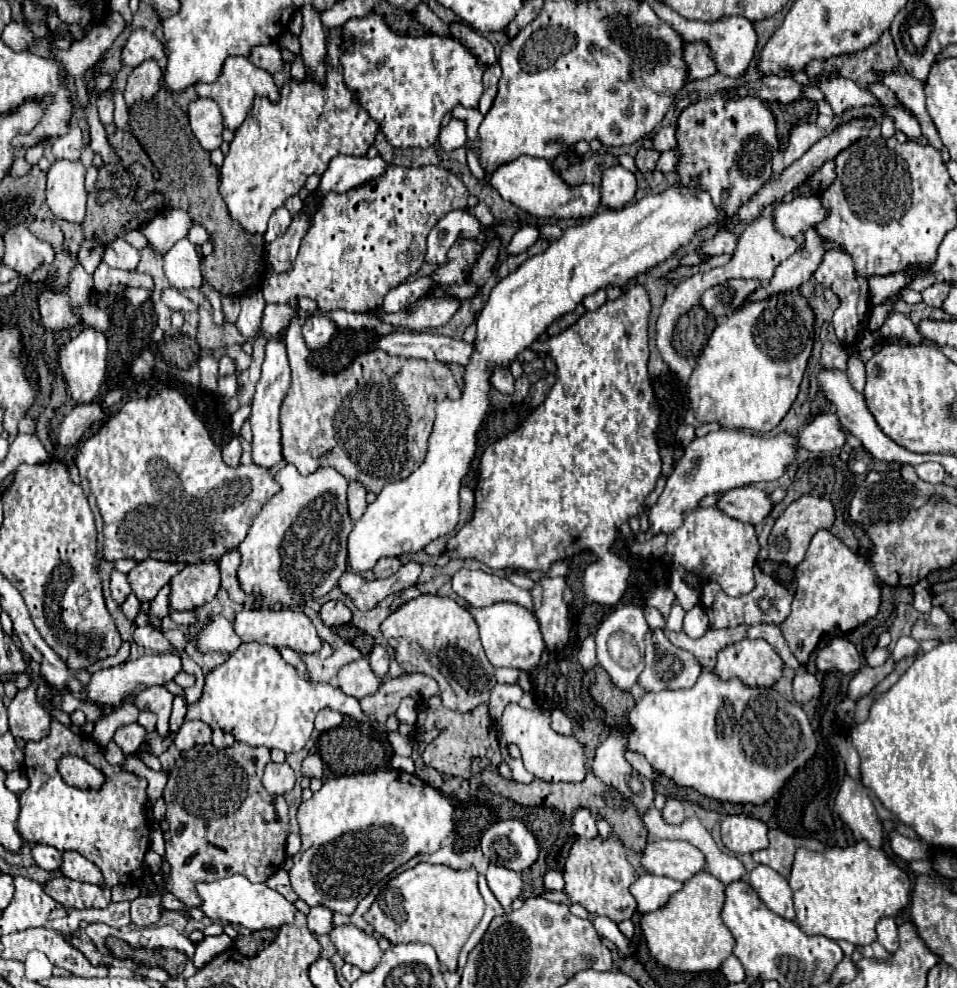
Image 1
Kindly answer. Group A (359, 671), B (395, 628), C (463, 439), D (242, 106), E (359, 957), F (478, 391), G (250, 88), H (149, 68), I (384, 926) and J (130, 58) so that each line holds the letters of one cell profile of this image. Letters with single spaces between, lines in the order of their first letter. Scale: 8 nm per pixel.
A
B
C F
D G
E
H
I
J

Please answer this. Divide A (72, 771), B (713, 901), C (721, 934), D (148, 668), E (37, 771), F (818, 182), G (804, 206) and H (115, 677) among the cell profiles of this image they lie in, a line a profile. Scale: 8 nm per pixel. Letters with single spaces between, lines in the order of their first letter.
A
B C
D H
E
F
G

